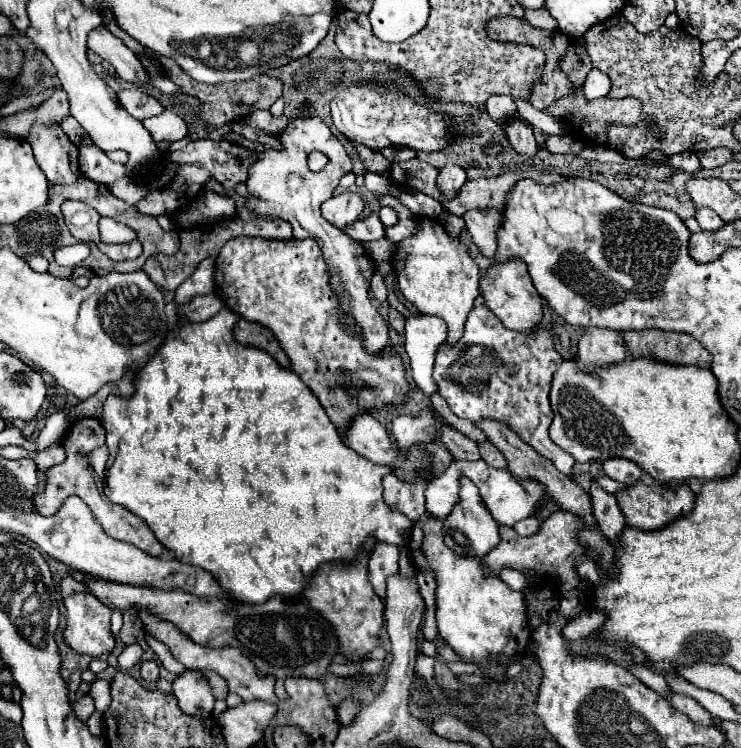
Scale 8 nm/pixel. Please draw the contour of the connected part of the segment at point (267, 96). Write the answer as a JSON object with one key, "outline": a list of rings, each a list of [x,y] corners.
{"outline":[[[158,57],[160,63],[164,65],[164,71],[168,71],[166,75],[182,87],[182,91],[186,95],[194,95],[200,99],[202,103],[202,111],[200,111],[200,119],[208,121],[212,127],[222,127],[224,123],[230,123],[238,117],[242,117],[244,109],[238,109],[240,105],[256,105],[256,109],[270,109],[274,105],[274,101],[282,95],[282,81],[276,77],[268,77],[268,75],[256,75],[250,81],[242,81],[242,83],[218,83],[218,85],[206,85],[206,83],[198,83],[194,81],[190,75],[186,75],[172,59],[168,57]]]}

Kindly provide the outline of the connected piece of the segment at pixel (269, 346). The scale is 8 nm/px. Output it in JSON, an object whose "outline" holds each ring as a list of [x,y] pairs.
{"outline":[[[240,319],[234,327],[234,339],[240,345],[248,345],[248,347],[258,347],[262,351],[266,351],[268,355],[272,355],[284,369],[290,369],[290,359],[286,357],[286,353],[280,349],[278,341],[274,339],[274,335],[258,325],[258,323],[250,323],[246,319]]]}

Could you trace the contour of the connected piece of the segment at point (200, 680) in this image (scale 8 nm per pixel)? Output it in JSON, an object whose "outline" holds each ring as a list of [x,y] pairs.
{"outline":[[[188,671],[176,677],[172,685],[172,693],[176,695],[180,711],[184,715],[192,715],[196,719],[204,719],[204,715],[212,715],[216,699],[210,693],[210,687],[200,673]]]}

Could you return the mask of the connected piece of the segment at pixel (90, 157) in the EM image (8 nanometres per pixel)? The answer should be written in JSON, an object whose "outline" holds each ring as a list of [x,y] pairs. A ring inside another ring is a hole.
{"outline":[[[88,145],[88,147],[80,147],[80,171],[84,177],[96,181],[96,183],[104,183],[110,185],[114,181],[118,181],[120,177],[124,177],[124,165],[122,163],[114,163],[106,157],[106,153],[102,149],[98,149],[96,145]]]}

